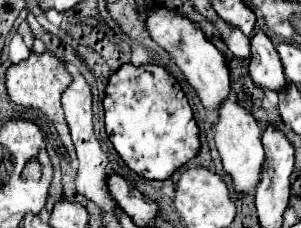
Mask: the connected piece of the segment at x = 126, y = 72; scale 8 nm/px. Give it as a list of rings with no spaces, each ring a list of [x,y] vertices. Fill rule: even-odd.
[[[132,63],[122,65],[106,85],[104,111],[106,111],[108,139],[112,141],[114,149],[124,159],[124,163],[144,179],[168,179],[178,167],[182,167],[184,163],[188,163],[198,155],[198,147],[200,147],[198,127],[192,117],[192,109],[178,81],[172,75],[168,75],[164,67],[158,65],[136,67]]]

